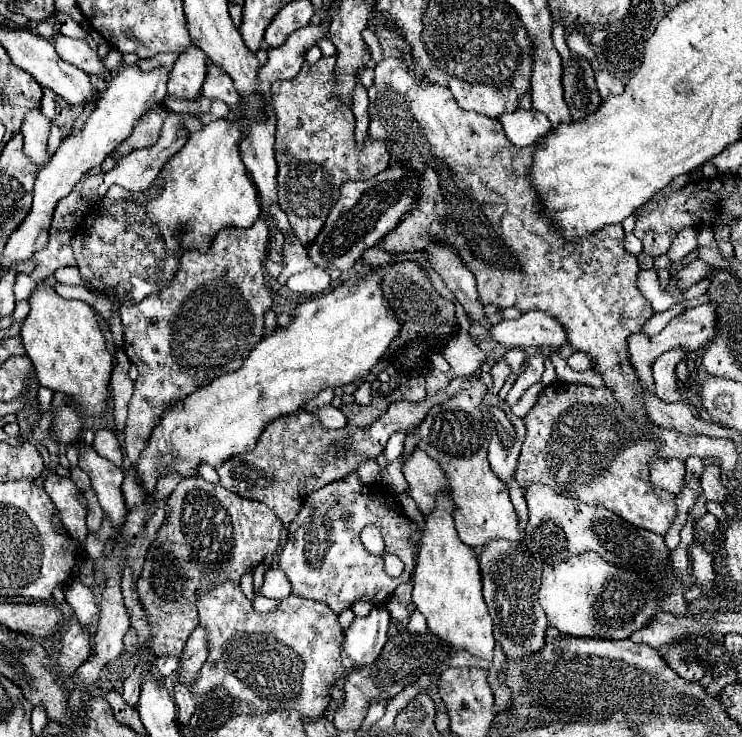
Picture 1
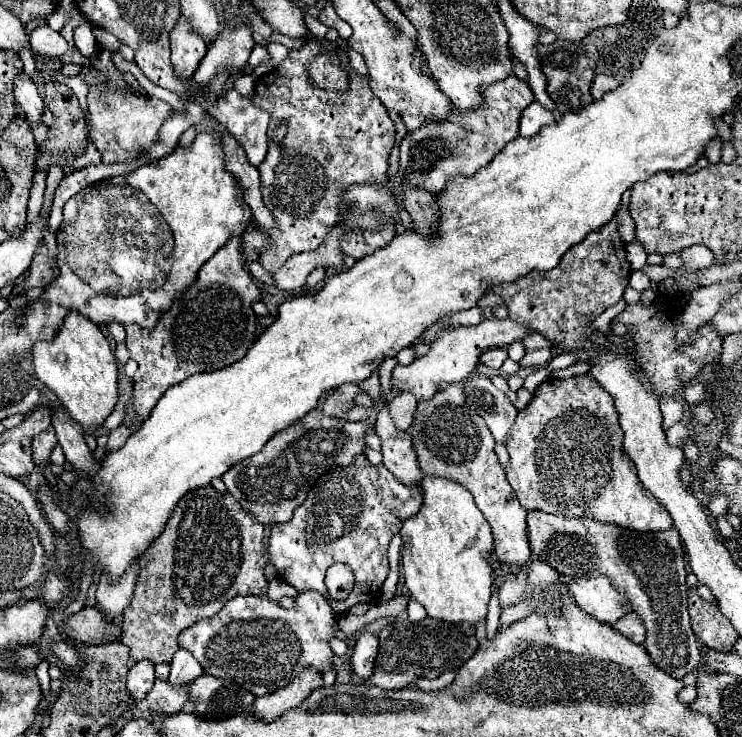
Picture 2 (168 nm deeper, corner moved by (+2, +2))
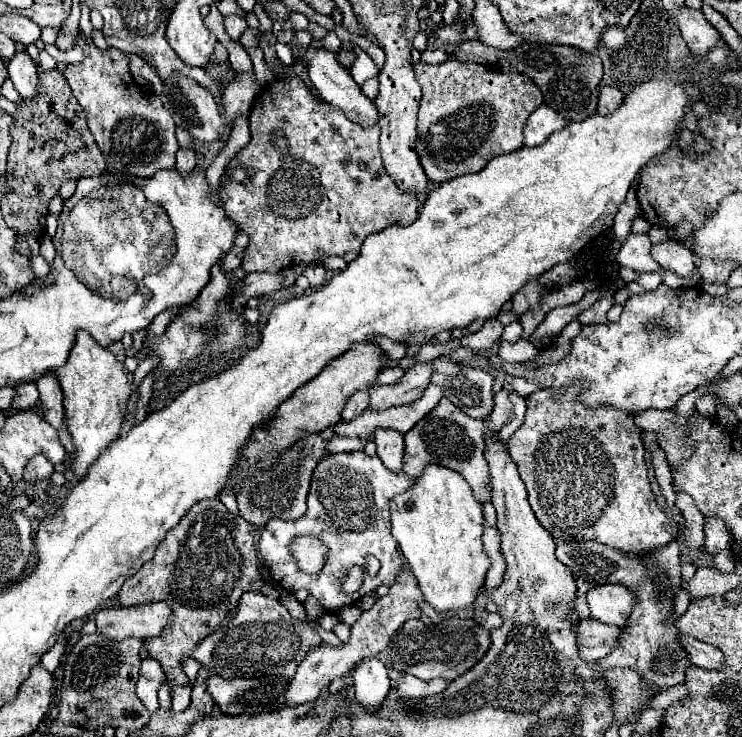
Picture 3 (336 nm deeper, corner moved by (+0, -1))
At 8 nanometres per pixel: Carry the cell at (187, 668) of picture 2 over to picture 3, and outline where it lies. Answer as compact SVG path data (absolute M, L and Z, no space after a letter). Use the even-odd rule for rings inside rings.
M190 686L172 688L172 710L182 712L190 706Z

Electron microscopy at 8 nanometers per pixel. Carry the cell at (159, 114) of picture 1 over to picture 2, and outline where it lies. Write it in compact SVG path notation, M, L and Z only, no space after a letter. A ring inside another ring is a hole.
M84 67L82 75L86 77L90 91L88 91L88 111L90 111L90 131L96 149L102 153L104 163L120 163L120 161L134 161L140 157L152 141L158 139L158 129L172 113L172 107L154 97L134 97L122 91L100 91L98 89L98 71Z

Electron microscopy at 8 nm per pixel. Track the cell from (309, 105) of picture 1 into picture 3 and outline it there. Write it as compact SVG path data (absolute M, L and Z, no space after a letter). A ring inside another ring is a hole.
M282 76L272 84L266 84L256 96L248 120L252 140L228 164L230 168L242 166L248 172L248 180L240 184L230 178L228 170L220 178L220 202L226 218L236 222L238 228L250 236L242 258L242 270L246 274L274 274L302 262L318 262L320 258L330 256L352 262L370 234L376 234L390 224L410 224L416 220L416 196L400 190L382 164L378 124L362 128L328 102L316 102L306 84L296 76Z

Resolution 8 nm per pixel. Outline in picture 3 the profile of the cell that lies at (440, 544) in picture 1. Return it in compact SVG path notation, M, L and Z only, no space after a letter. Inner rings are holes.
M428 464L426 470L416 478L414 486L390 500L390 522L392 536L396 538L402 554L406 556L410 570L418 578L424 600L434 610L460 610L476 600L478 590L482 588L486 572L490 568L490 558L482 550L482 506L474 500L470 486L458 472L436 464Z

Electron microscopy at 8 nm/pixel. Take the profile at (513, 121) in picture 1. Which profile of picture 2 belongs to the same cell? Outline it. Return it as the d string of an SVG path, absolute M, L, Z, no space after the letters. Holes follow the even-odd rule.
M530 103L520 117L520 135L522 137L534 137L544 125L552 125L556 119L554 115L544 109L540 103Z

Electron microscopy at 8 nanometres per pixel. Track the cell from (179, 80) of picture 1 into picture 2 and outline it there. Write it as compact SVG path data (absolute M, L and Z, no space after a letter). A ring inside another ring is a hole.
M180 17L176 29L172 29L170 47L172 47L172 65L176 77L190 79L206 53L206 43L202 41L202 37L196 37L196 33L192 33Z

